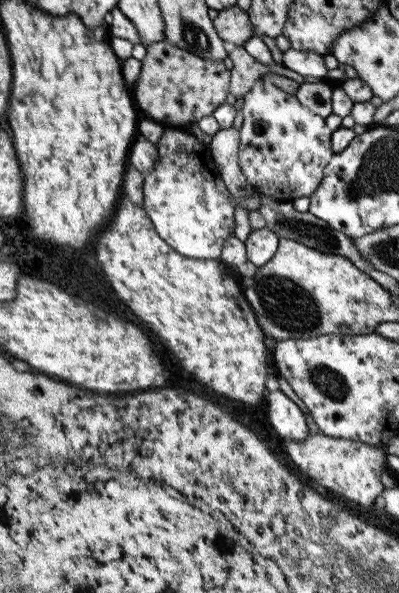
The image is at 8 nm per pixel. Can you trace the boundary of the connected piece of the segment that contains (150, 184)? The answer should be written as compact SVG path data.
M164 126L160 140L155 144L157 159L154 168L144 175L142 192L146 214L151 218L156 232L178 254L188 258L219 260L226 239L235 231L235 209L229 190L221 180L211 149L186 128Z

